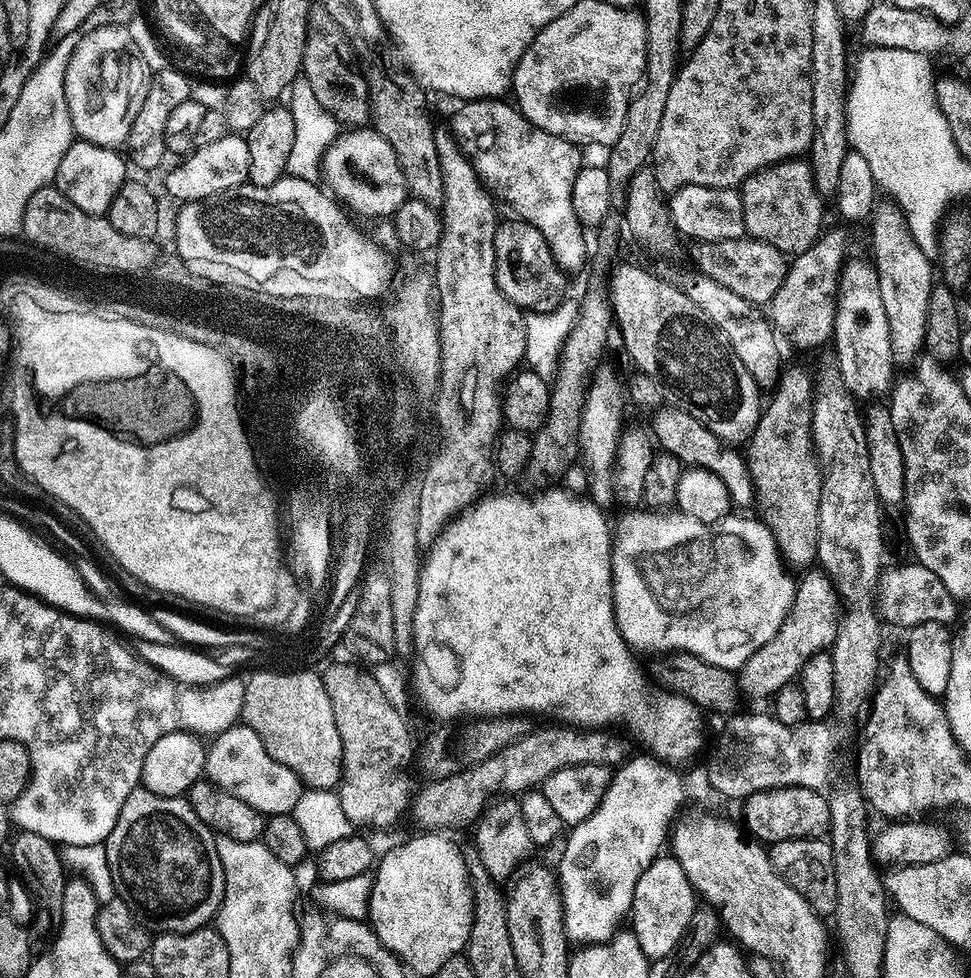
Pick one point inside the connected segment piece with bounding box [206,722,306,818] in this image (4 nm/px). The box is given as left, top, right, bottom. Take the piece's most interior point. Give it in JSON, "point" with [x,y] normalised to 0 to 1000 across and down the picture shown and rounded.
{"point":[245,778]}

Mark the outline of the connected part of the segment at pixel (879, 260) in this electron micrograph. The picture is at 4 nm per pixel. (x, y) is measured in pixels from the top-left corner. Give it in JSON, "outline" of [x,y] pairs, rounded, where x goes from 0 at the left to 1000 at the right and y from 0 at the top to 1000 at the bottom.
{"outline":[[[913,208],[903,210],[896,225],[901,264],[899,267],[918,337],[920,360],[926,367],[938,367],[949,359],[947,354],[954,350],[954,314],[962,289],[960,268],[956,262],[950,260],[949,254],[941,247],[931,218],[920,208]]]}

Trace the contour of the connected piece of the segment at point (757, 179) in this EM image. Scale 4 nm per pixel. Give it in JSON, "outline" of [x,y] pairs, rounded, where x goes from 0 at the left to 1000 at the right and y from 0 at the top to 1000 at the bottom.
{"outline":[[[828,162],[794,168],[767,182],[760,192],[764,202],[767,238],[775,245],[793,247],[793,252],[808,260],[828,258],[843,244],[850,232],[849,204],[840,189],[836,169]]]}

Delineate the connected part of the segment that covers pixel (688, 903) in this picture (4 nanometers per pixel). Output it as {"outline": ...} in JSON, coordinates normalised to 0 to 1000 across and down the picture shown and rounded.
{"outline":[[[681,874],[657,898],[650,936],[655,937],[653,952],[659,959],[659,966],[668,983],[676,984],[683,978],[691,979],[700,962],[700,954],[706,952],[710,938],[719,926],[719,913],[706,898],[706,890],[691,874]]]}

